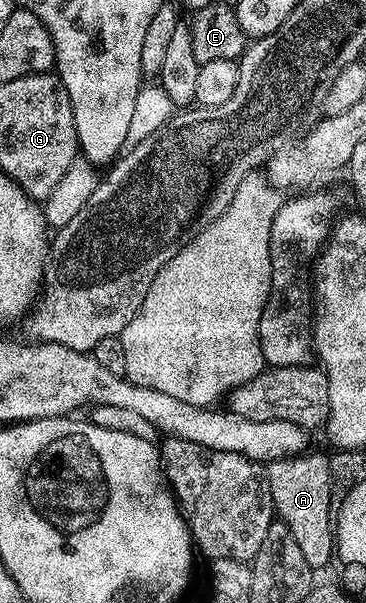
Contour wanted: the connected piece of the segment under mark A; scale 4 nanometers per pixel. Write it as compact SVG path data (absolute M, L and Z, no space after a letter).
M167 437L160 446L165 481L178 499L178 508L186 519L197 549L201 553L203 550L207 559L227 558L253 563L256 552L260 552L260 544L264 544L264 536L268 536L270 523L277 518L290 529L308 564L319 568L332 562L336 554L332 525L332 479L330 458L322 454L309 454L265 463L270 502L278 513L274 514L266 499L262 478L258 475L259 467L243 455L216 452L200 444L192 444L192 440L171 437Z

